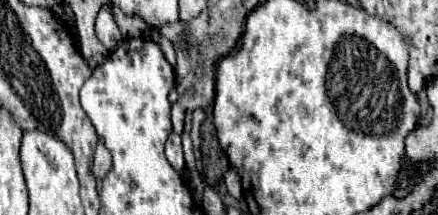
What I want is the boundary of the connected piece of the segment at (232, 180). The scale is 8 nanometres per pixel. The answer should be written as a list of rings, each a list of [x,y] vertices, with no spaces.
[[[230,167],[230,169],[226,171],[226,175],[224,175],[224,183],[226,183],[226,189],[228,189],[228,193],[230,193],[232,197],[236,197],[236,199],[242,197],[242,187],[240,187],[240,179],[238,179],[236,169]]]

